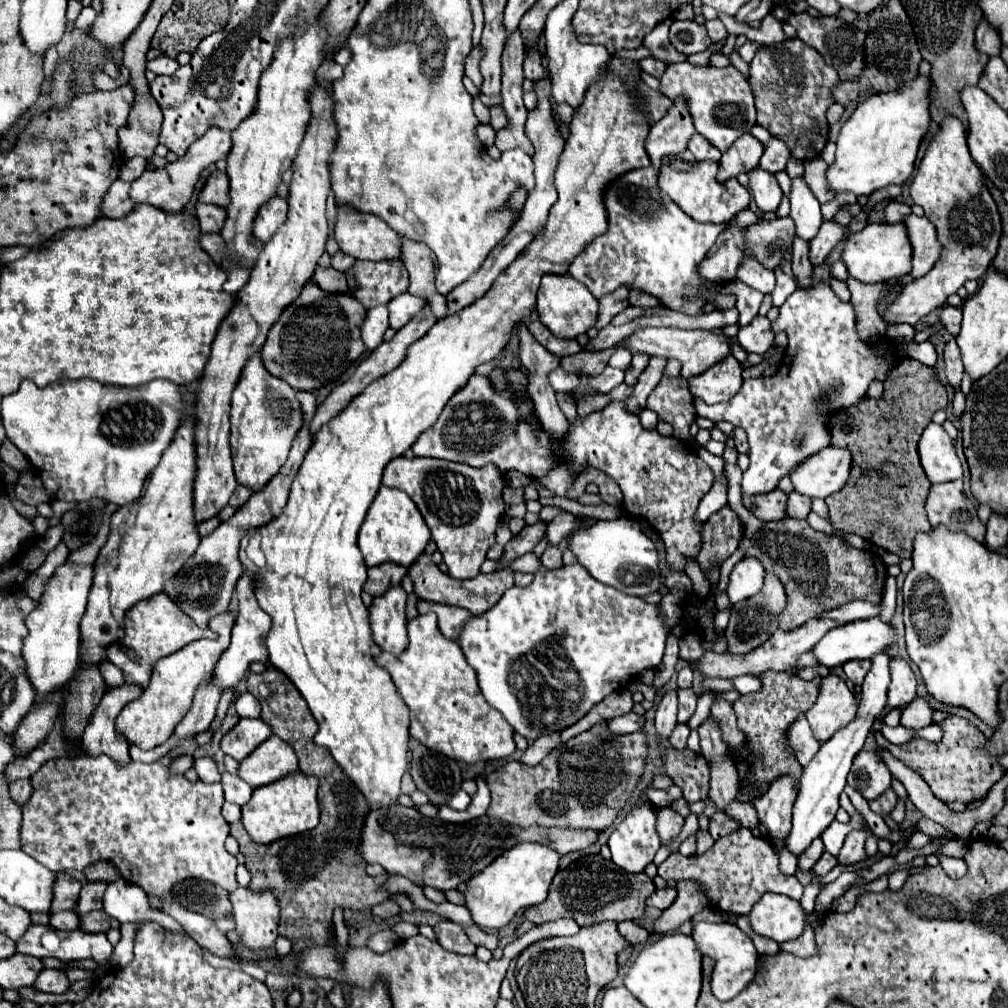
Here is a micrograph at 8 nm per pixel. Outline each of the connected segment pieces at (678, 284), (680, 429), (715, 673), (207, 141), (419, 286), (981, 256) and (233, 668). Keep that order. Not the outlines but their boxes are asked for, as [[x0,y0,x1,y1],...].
[[569,166,763,326],[647,378,695,442],[697,600,881,678],[129,128,231,212],[401,236,447,318],[883,116,1001,326],[215,576,271,688]]

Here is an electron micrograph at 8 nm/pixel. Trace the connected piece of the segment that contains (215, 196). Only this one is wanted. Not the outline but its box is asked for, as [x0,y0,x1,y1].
[199,170,229,206]

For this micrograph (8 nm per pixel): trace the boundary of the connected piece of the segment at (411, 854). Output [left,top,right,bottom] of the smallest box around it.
[361,804,601,892]

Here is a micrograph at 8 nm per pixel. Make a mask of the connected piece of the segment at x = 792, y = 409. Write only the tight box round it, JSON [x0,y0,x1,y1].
[695,282,901,494]

